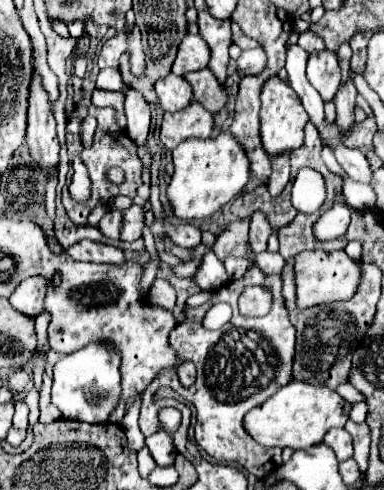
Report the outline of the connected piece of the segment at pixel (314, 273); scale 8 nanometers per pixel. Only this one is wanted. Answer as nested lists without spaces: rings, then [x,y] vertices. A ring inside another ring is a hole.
[[[304,250],[294,256],[294,278],[296,278],[296,304],[300,310],[348,300],[354,296],[360,284],[360,264],[352,262],[344,250]]]

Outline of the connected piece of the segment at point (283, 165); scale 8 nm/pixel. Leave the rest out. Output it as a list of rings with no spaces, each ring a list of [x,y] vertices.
[[[288,154],[272,158],[272,176],[268,182],[268,192],[272,196],[278,196],[286,188],[288,182],[290,182],[290,158],[288,158]]]

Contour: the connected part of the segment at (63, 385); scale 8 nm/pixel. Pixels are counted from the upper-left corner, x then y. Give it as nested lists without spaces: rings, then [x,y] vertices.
[[[88,344],[68,356],[62,356],[54,366],[54,384],[52,384],[52,404],[68,420],[88,422],[88,424],[106,424],[110,414],[116,410],[116,400],[120,400],[120,354],[108,354],[112,348],[108,344]]]

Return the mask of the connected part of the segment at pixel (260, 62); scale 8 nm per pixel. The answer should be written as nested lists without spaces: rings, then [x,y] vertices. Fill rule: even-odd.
[[[254,48],[254,50],[246,50],[242,52],[242,56],[238,58],[238,70],[242,70],[244,74],[254,74],[264,70],[264,50],[262,48]]]

